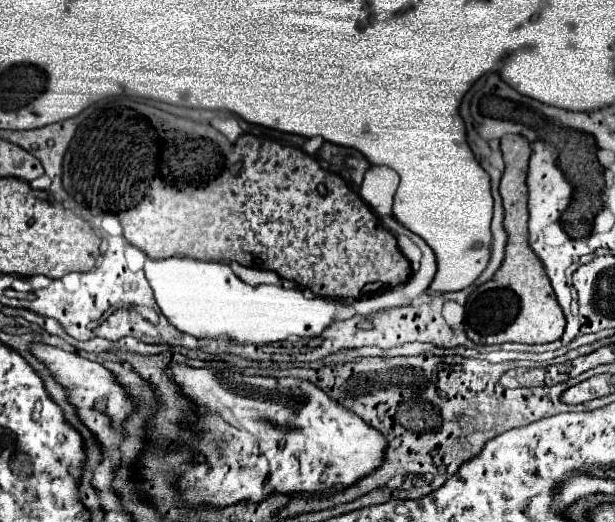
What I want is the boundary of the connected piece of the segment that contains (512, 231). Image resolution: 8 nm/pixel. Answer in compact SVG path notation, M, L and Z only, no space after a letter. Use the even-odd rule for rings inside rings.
M507 134L501 138L501 152L503 152L503 160L505 160L505 172L501 178L501 198L503 198L503 206L505 206L505 230L509 234L509 242L507 242L507 254L505 260L501 264L501 268L495 272L495 276L477 286L473 290L473 294L467 298L465 304L465 332L471 340L477 340L477 336L487 338L493 336L497 332L507 330L513 320L517 318L517 342L523 344L545 344L545 342L553 342L559 340L565 332L565 314L553 294L549 276L539 260L539 256L533 252L533 248L529 246L529 210L527 210L527 168L529 168L529 156L531 156L531 142L527 138L523 138L521 134ZM513 282L517 282L517 294L511 288Z

